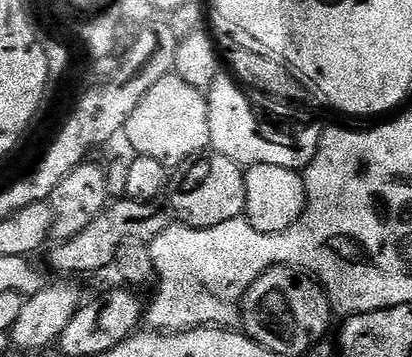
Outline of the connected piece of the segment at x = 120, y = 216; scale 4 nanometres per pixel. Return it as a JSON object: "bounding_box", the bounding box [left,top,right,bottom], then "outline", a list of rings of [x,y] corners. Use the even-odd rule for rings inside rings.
{"bounding_box":[49,197,168,274],"outline":[[[123,197],[122,202],[111,201],[105,210],[84,228],[72,240],[60,242],[49,247],[50,266],[58,274],[94,274],[97,270],[113,267],[114,254],[118,248],[127,242],[141,242],[148,244],[160,233],[166,229],[168,219],[167,211],[154,210],[153,205],[137,202],[128,197]]]}

